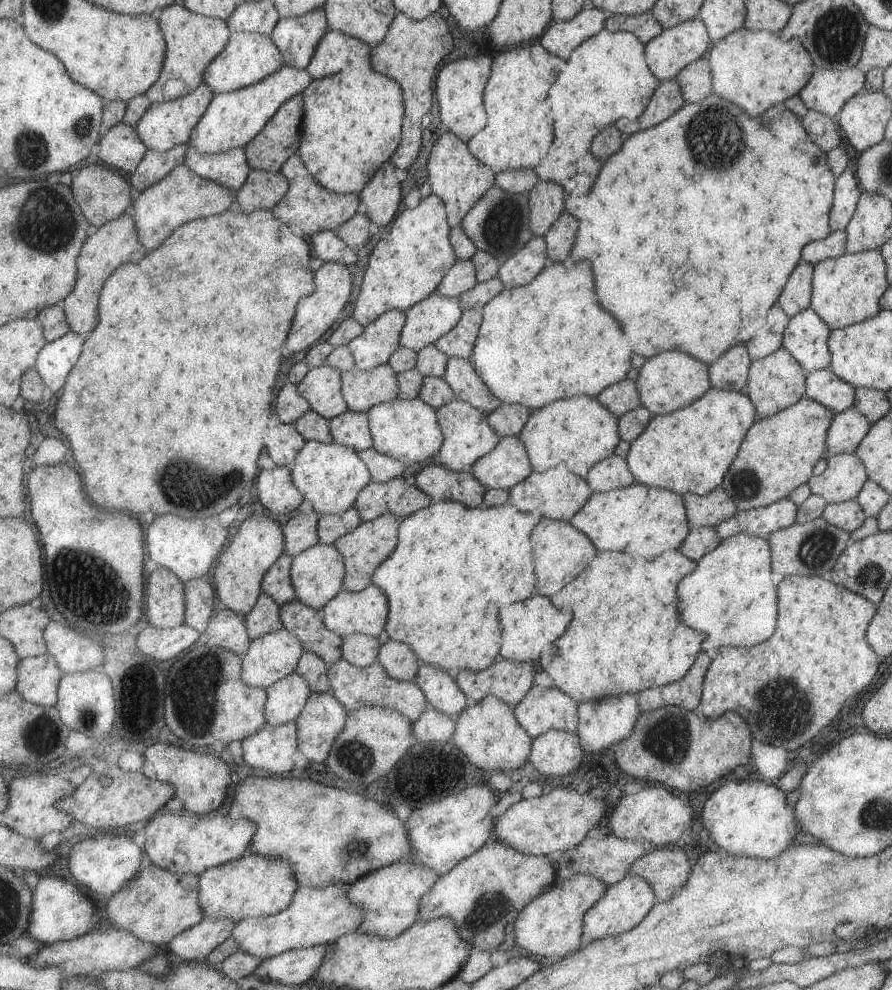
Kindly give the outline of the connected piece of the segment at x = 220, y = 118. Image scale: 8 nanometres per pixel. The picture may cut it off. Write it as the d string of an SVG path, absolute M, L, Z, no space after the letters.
M284 64L266 79L244 89L215 94L202 121L195 127L191 144L202 153L218 153L247 146L293 97L303 94L314 81L310 70Z

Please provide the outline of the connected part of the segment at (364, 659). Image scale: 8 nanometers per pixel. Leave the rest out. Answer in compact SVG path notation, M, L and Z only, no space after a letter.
M361 633L350 634L342 639L341 659L345 659L353 666L363 668L369 666L377 654L379 642L373 637Z

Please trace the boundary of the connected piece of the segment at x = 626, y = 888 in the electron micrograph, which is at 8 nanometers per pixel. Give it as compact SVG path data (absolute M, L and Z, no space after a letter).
M627 874L619 882L606 887L604 896L585 912L582 934L591 940L623 934L637 926L656 902L657 899L647 882Z

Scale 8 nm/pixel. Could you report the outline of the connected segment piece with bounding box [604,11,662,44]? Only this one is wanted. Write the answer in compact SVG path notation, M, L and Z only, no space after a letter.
M651 11L638 15L612 14L606 18L604 29L610 33L615 31L627 31L637 37L641 44L649 42L658 34L661 34L661 25L653 18Z

